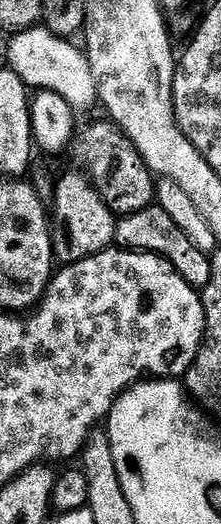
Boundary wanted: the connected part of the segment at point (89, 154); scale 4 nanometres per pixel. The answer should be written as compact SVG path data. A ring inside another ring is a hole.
M103 121L81 127L73 137L72 150L90 163L90 181L114 215L123 217L151 207L156 196L153 173L121 129L113 121ZM82 140L86 140L86 144L82 144Z

